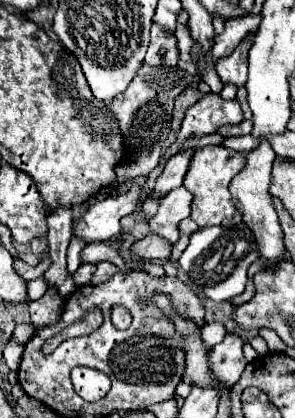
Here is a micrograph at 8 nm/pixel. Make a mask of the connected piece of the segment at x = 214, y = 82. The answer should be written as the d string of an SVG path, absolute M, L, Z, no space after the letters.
M209 65L207 69L205 69L205 73L203 73L203 81L211 87L211 93L219 93L221 89L223 89L223 83L221 83L221 79L217 77L217 73L215 73L215 69Z

